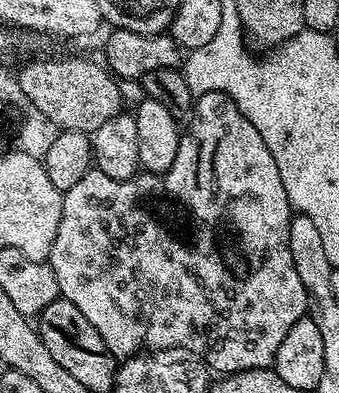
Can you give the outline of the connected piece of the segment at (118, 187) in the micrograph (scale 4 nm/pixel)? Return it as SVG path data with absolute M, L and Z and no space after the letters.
M202 93L195 98L192 112L180 134L178 155L174 155L174 163L170 163L166 172L140 171L130 179L119 181L93 167L78 179L78 183L74 183L74 187L63 190L63 195L62 215L58 219L58 231L47 262L58 279L60 296L74 303L74 307L86 315L86 320L98 335L102 335L102 343L106 343L113 357L127 359L144 350L184 349L193 357L199 357L216 375L275 366L278 346L282 339L286 339L286 331L308 313L306 287L302 287L302 278L294 267L294 255L290 255L290 223L294 210L288 202L286 187L282 187L282 175L278 175L278 163L274 163L270 147L266 147L262 135L258 135L258 127L244 118L242 111L238 111L227 95Z

